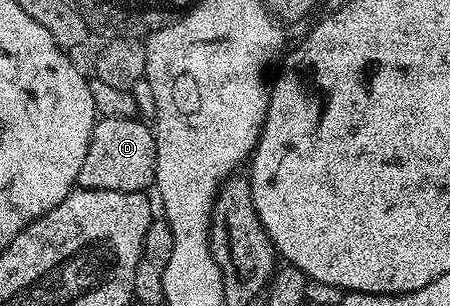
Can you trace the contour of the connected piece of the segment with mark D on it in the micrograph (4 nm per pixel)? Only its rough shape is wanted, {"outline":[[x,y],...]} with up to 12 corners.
{"outline":[[98,117],[79,167],[82,190],[145,192],[154,131]]}

